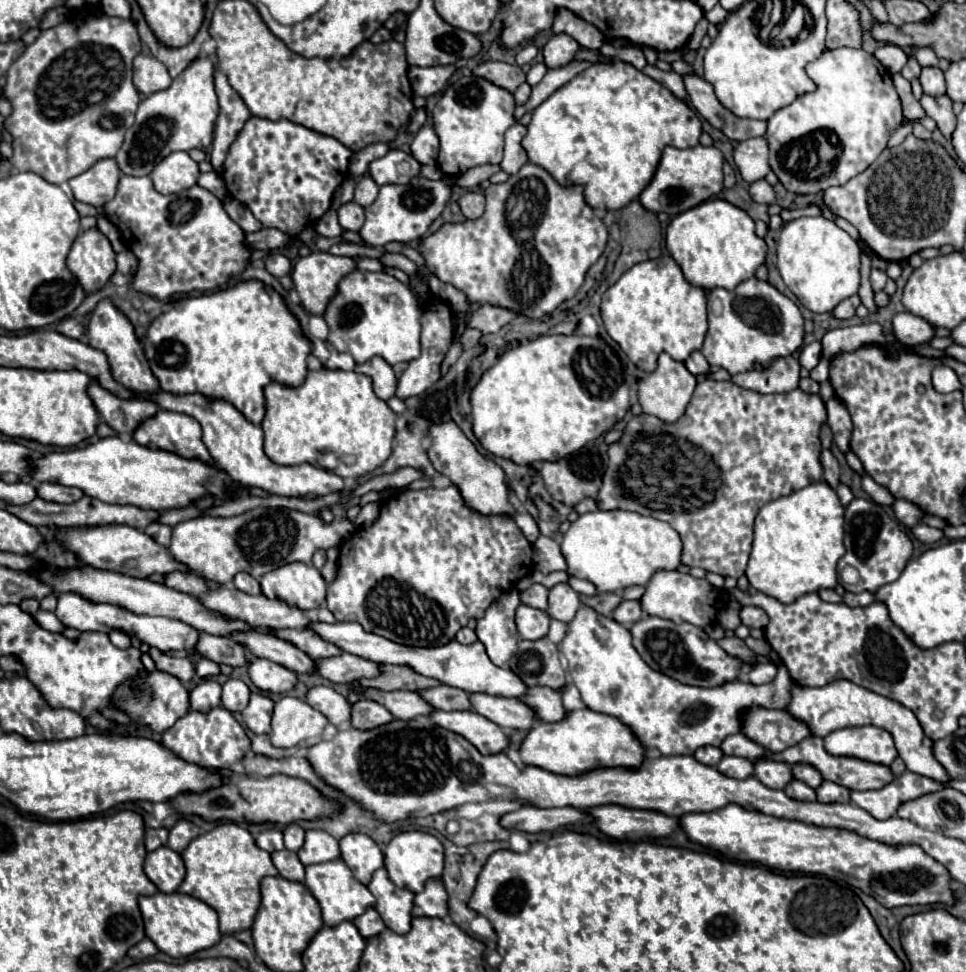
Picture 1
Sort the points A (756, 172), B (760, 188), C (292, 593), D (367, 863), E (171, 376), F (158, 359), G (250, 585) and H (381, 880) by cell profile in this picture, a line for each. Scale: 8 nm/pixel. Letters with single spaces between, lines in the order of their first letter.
A
B
C
D
E F
G
H

